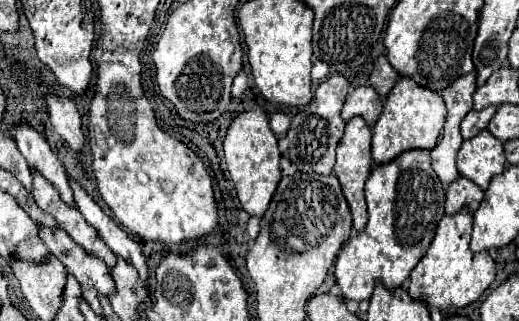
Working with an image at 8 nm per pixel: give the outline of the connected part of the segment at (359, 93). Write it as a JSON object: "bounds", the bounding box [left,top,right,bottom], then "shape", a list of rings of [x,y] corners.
{"bounds":[342,85,384,127],"shape":[[[360,85],[346,97],[346,103],[342,109],[342,119],[350,121],[352,117],[360,115],[372,127],[376,123],[376,119],[380,117],[382,107],[384,107],[384,103],[382,103],[380,95],[376,93],[376,89],[372,85]]]}

